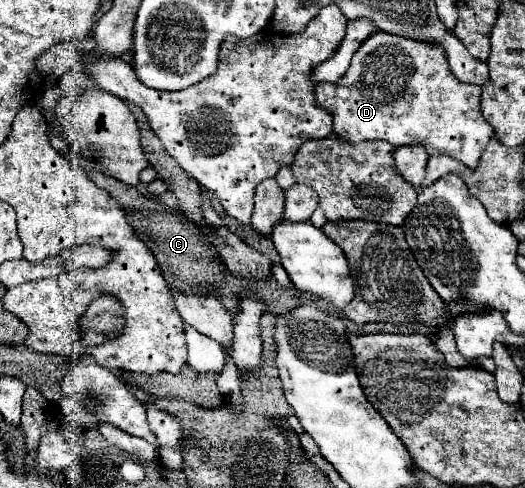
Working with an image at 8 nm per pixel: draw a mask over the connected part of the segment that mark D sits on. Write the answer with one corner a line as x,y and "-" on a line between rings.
383,31
367,37
353,53
347,73
337,83
321,81
315,89
315,95
317,105
333,113
335,135
347,143
383,139
389,141
393,147
423,145
429,155
447,155
475,169
481,153
485,151
493,135
493,127
481,117
479,111
481,87
457,81
449,71
447,57
441,47

